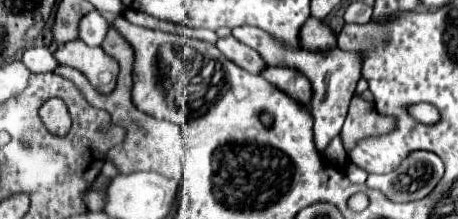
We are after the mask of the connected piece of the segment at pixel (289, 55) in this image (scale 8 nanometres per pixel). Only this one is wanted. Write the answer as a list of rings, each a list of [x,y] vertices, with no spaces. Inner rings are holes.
[[[236,27],[232,29],[232,35],[256,49],[266,61],[268,65],[294,65],[298,67],[302,73],[306,73],[306,77],[310,79],[312,83],[312,91],[314,91],[314,97],[312,97],[312,103],[310,103],[310,111],[312,111],[312,117],[314,117],[314,141],[316,141],[316,147],[318,151],[322,153],[326,149],[326,145],[340,133],[342,129],[342,123],[346,119],[346,111],[348,111],[348,103],[354,95],[354,89],[356,89],[356,83],[358,79],[362,77],[362,55],[360,53],[352,53],[352,51],[342,51],[342,49],[330,49],[330,51],[296,51],[296,49],[282,49],[282,45],[278,45],[268,33],[262,33],[262,29],[258,27]]]

